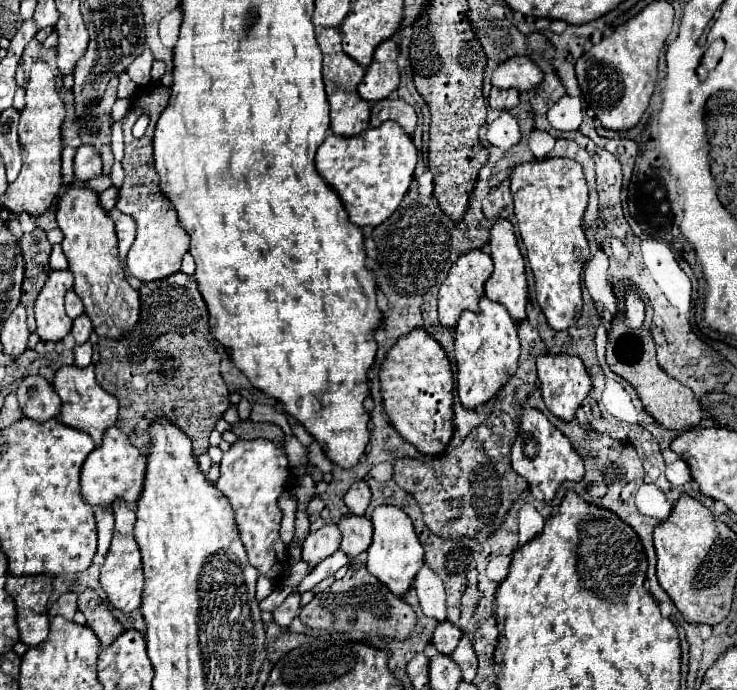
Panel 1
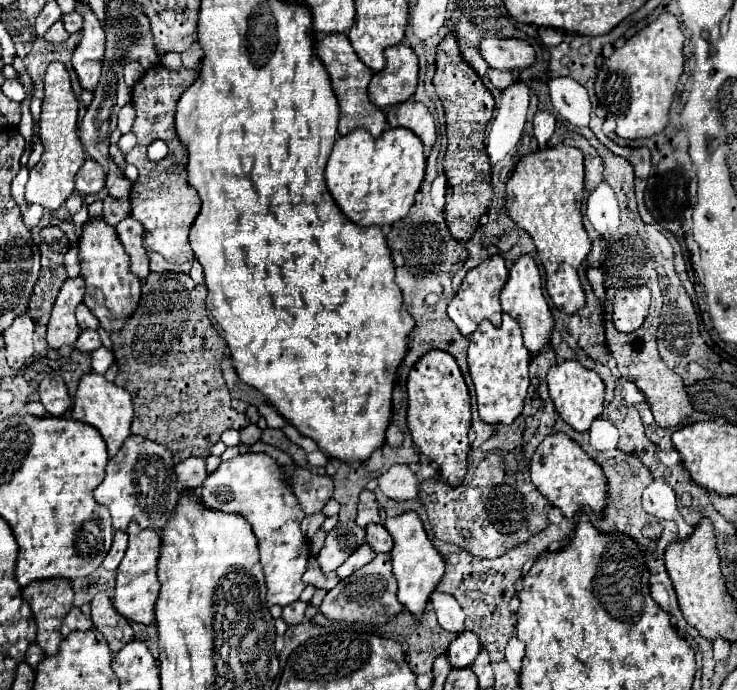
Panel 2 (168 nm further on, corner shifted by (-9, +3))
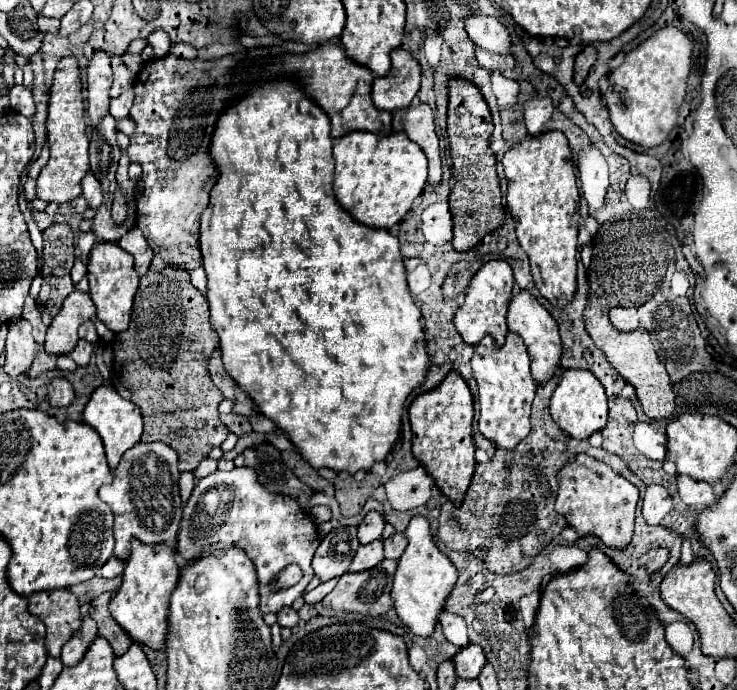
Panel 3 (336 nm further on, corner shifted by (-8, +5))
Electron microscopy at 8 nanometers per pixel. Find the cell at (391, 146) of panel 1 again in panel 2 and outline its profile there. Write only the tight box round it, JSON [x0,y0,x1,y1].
[326,128,424,226]

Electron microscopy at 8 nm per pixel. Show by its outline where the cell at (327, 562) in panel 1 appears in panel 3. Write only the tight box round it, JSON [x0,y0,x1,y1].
[351,540,383,572]

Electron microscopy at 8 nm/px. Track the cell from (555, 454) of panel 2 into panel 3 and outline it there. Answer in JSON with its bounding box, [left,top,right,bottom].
[555,454,639,548]

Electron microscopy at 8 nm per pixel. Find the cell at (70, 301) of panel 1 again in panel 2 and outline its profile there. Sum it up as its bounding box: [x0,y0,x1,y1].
[76,304,98,330]

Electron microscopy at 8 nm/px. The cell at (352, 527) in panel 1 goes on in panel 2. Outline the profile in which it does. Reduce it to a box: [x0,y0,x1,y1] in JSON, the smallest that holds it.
[366,524,392,554]

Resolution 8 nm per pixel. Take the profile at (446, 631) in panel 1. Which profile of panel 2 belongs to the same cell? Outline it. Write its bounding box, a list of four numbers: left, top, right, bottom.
[448,632,482,668]

